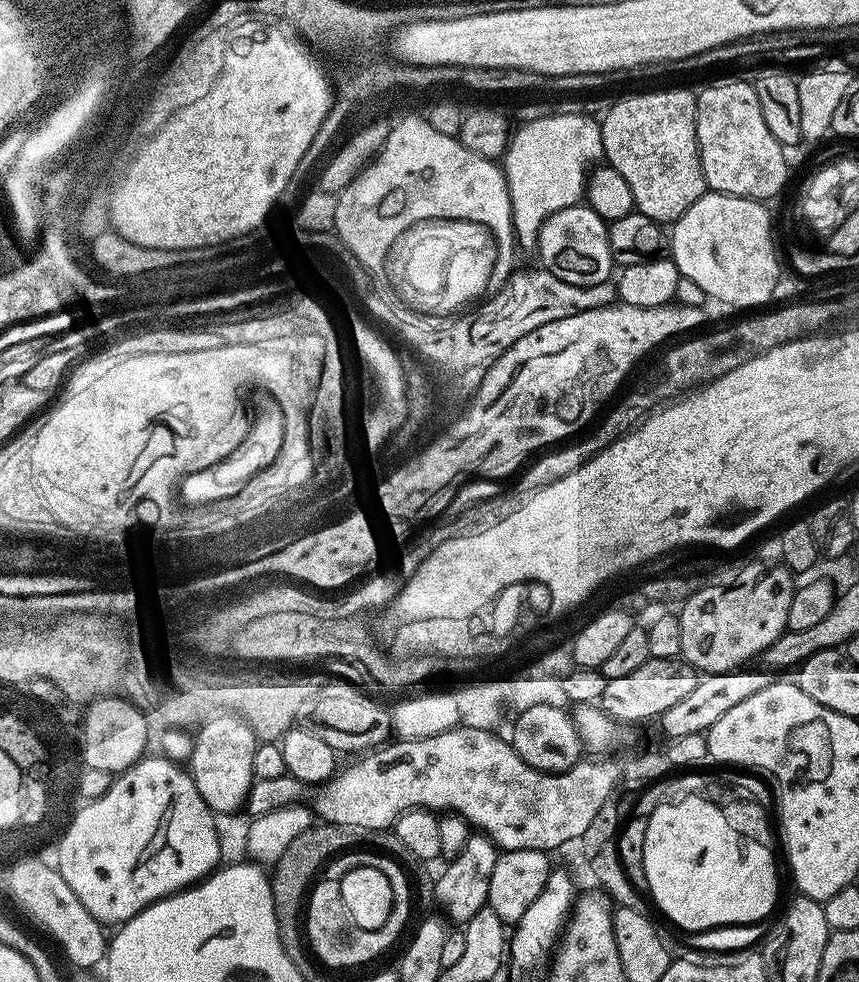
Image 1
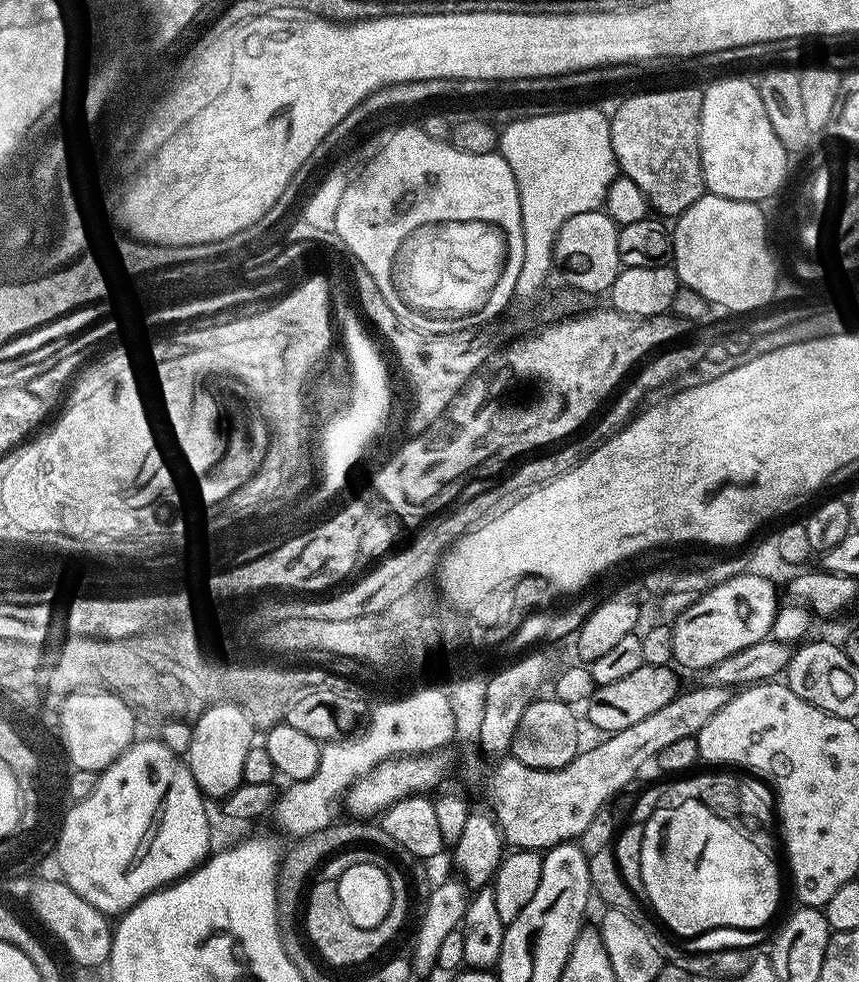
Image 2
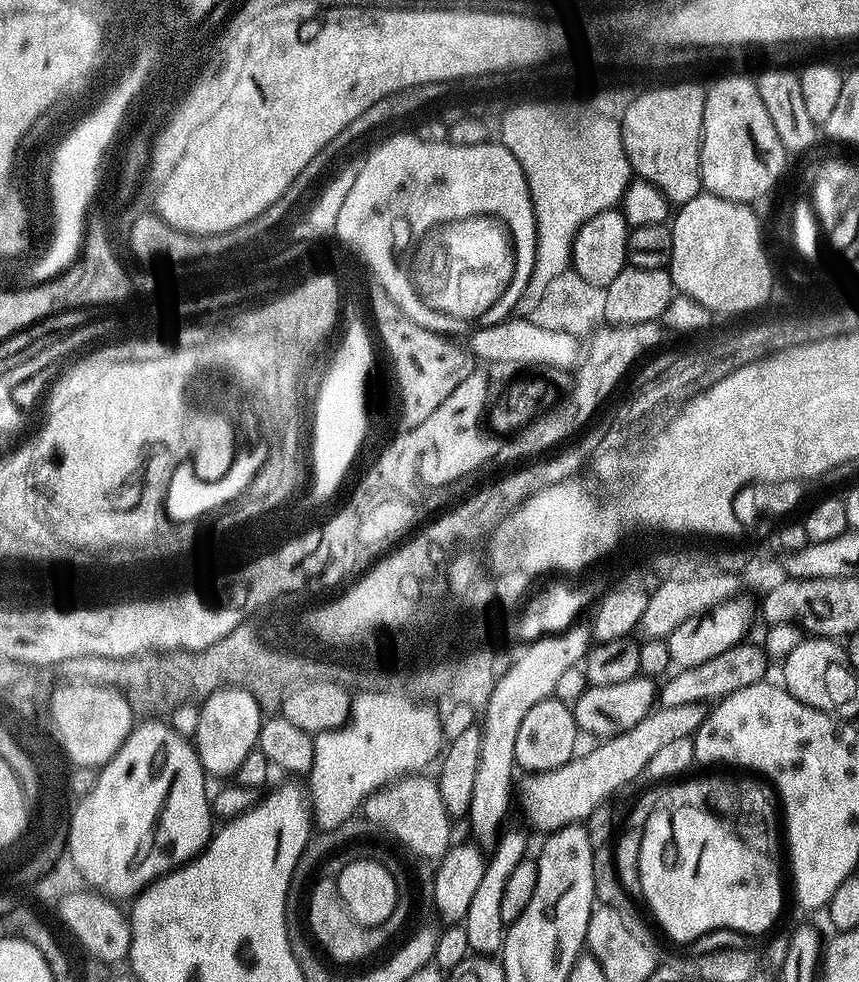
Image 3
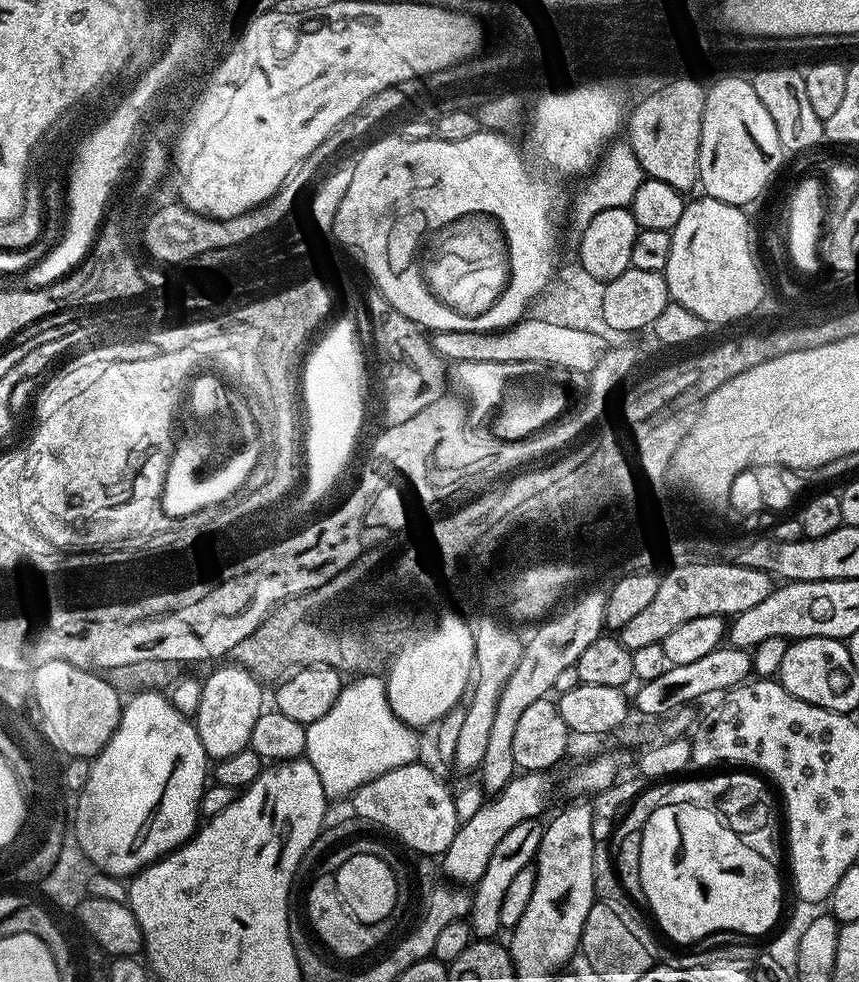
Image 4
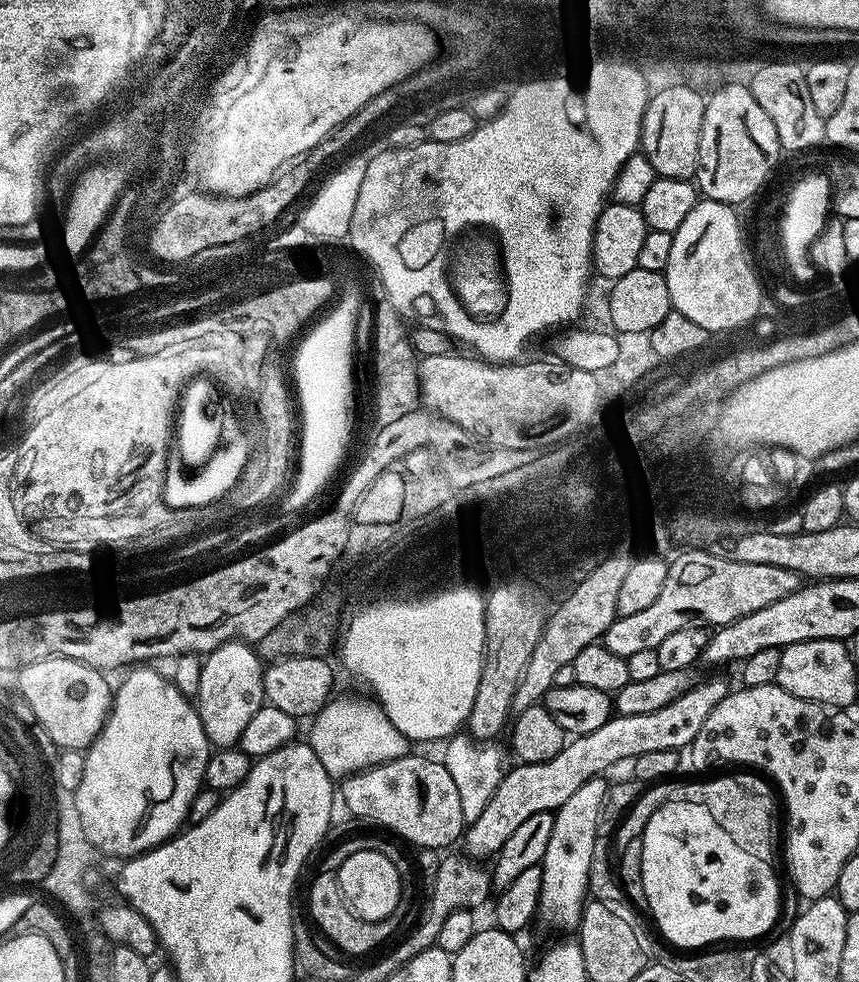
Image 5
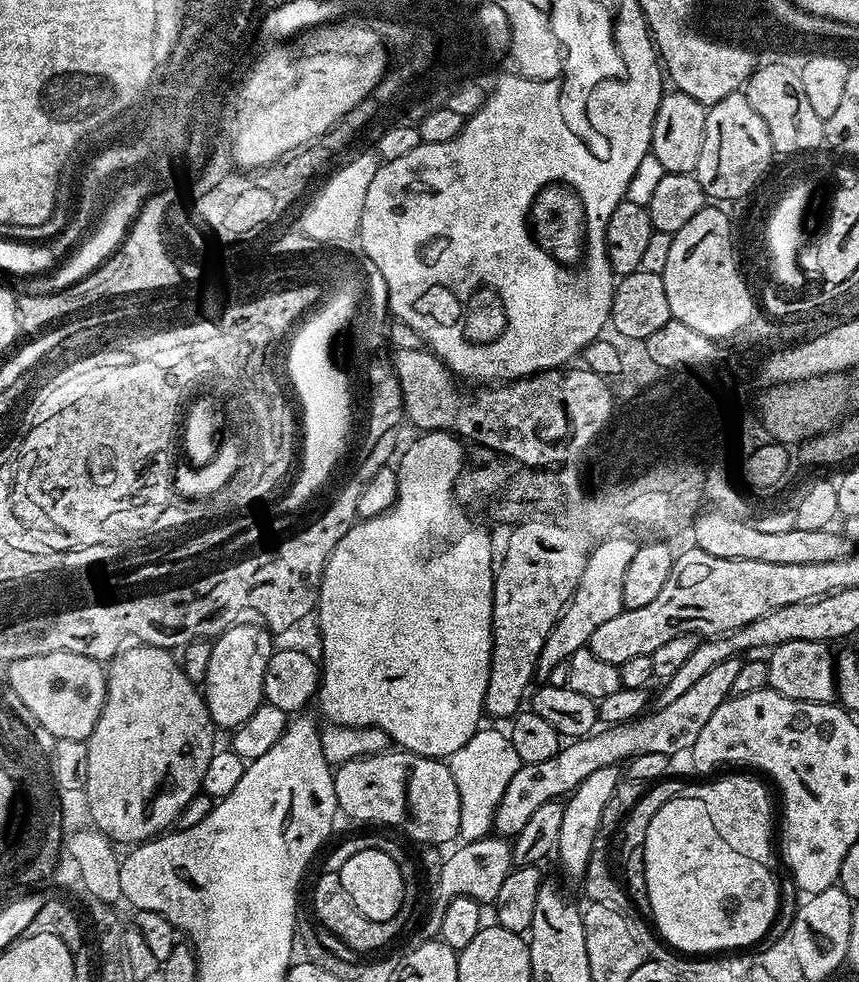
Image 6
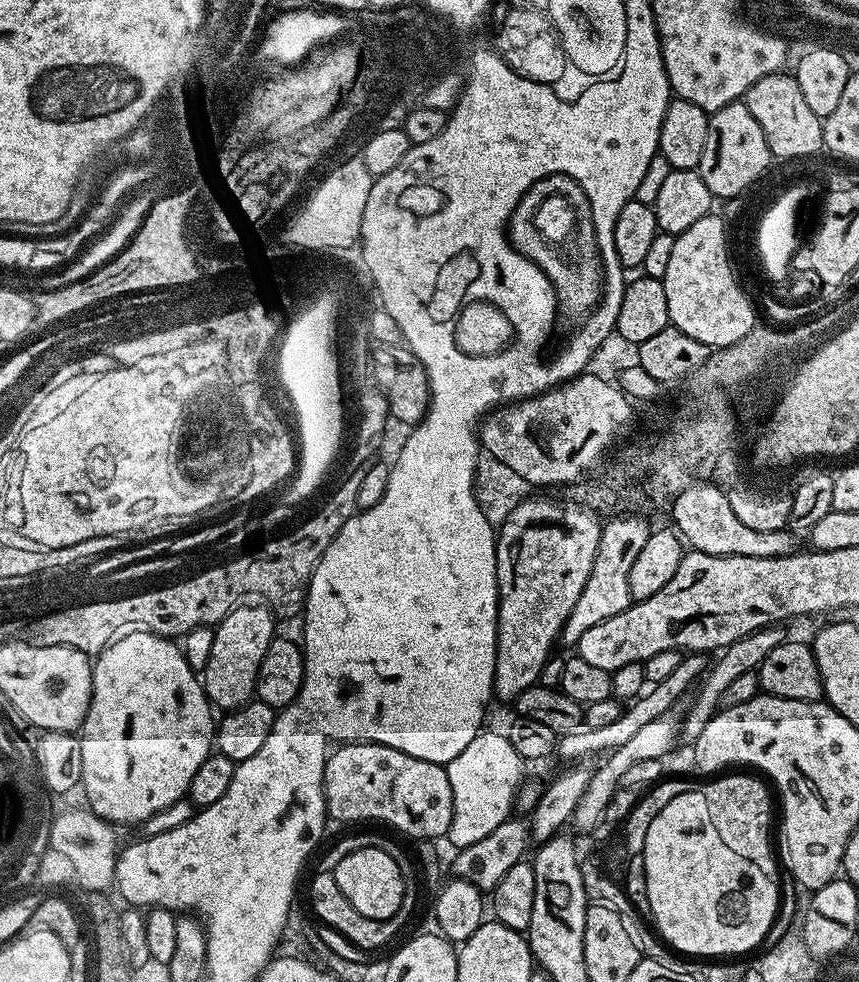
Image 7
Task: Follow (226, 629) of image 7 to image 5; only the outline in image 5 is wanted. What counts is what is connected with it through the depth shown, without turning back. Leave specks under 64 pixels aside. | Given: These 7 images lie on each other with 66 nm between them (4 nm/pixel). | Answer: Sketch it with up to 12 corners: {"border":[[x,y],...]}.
{"border":[[235,639],[207,653],[194,703],[217,749],[266,703],[262,657]]}

